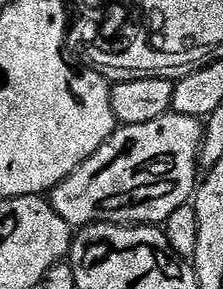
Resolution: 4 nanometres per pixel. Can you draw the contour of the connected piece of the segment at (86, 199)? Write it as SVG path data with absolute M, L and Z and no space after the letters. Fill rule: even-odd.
M174 113L145 121L145 125L120 126L89 158L52 188L50 207L72 229L90 227L93 223L113 223L121 227L166 224L167 218L184 206L197 190L195 154L200 154L204 130L200 120Z

